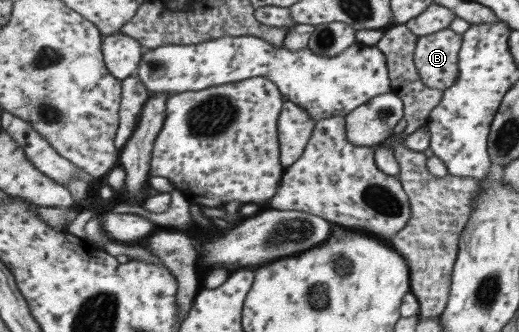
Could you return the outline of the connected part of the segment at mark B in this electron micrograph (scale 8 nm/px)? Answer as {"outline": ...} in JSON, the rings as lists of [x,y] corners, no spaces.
{"outline":[[[452,29],[419,38],[415,63],[421,79],[430,88],[444,93],[459,80],[463,40],[464,34]]]}

